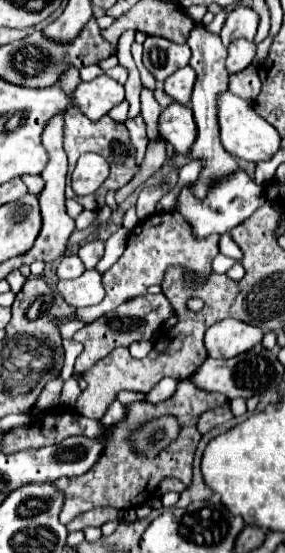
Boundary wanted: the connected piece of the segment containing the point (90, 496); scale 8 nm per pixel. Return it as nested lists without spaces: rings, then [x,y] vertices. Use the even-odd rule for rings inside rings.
[[[183,380],[177,384],[177,392],[159,404],[149,404],[149,402],[141,402],[141,404],[129,404],[129,414],[127,418],[109,432],[109,442],[107,448],[103,452],[103,456],[99,458],[99,462],[83,476],[79,477],[62,477],[55,481],[55,484],[67,494],[67,504],[61,510],[59,520],[63,524],[69,524],[73,518],[81,516],[87,510],[93,510],[97,506],[113,506],[117,510],[129,510],[135,508],[147,500],[153,498],[155,494],[155,484],[159,486],[159,482],[167,476],[179,478],[183,484],[191,484],[193,480],[193,456],[195,456],[195,448],[201,440],[199,430],[197,430],[197,420],[203,412],[213,410],[217,406],[223,406],[227,402],[227,396],[223,394],[203,394],[201,390],[195,390],[195,386],[191,386],[189,380]],[[161,416],[175,416],[181,430],[179,436],[167,444],[161,454],[157,454],[157,458],[147,458],[139,452],[135,452],[133,444],[129,444],[129,436],[131,432],[135,432],[137,428],[141,428],[145,422],[149,420],[157,420]]]

